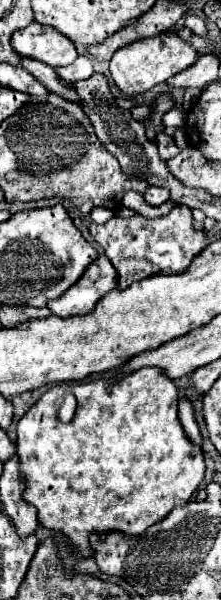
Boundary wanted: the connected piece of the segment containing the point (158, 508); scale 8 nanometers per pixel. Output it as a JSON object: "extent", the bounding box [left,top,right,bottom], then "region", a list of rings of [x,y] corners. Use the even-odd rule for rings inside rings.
{"extent":[17,367,205,557],"region":[[[141,367],[117,383],[97,379],[47,389],[17,425],[17,455],[25,475],[23,499],[37,509],[43,527],[63,531],[69,537],[79,557],[93,555],[89,545],[91,531],[141,535],[175,507],[185,505],[205,477],[203,451],[187,439],[177,417],[177,387],[159,367]],[[65,393],[73,393],[77,399],[77,409],[69,423],[61,423],[57,413]]]}

